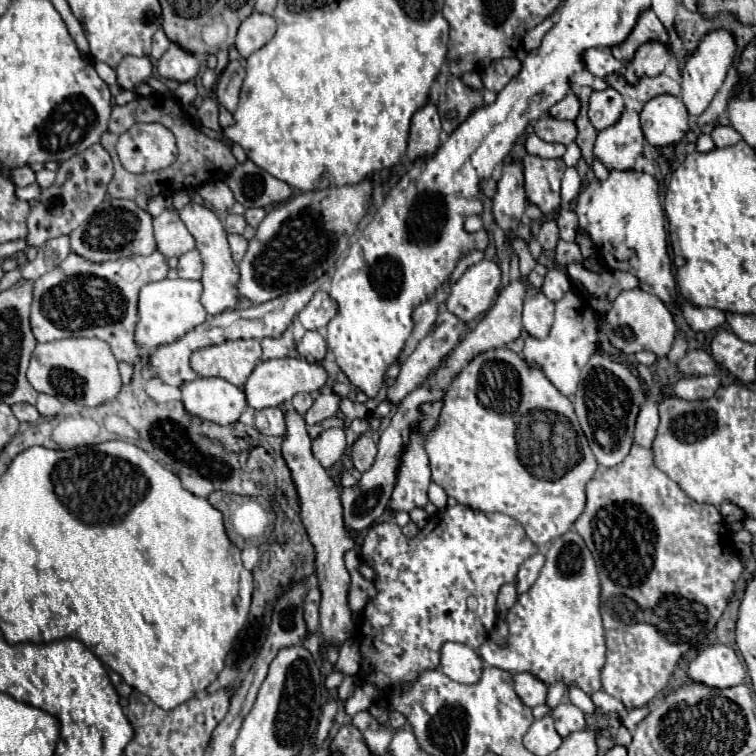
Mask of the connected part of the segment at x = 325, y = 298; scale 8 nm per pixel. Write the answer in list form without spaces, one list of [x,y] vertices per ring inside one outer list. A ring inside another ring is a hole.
[[[317,291],[309,305],[299,313],[299,321],[305,329],[317,331],[327,327],[327,323],[337,315],[337,303],[329,297],[327,291]]]

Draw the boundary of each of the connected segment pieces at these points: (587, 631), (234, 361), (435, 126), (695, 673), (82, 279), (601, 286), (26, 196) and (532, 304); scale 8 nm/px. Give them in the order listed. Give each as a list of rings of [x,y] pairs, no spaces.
[[[577,531],[557,537],[545,555],[545,565],[533,587],[519,595],[507,611],[509,645],[503,647],[487,639],[479,647],[479,657],[493,667],[511,673],[533,671],[545,683],[563,681],[579,685],[585,693],[601,689],[601,669],[605,665],[605,633],[599,615],[597,565]]]
[[[237,339],[195,351],[191,355],[191,369],[199,377],[221,377],[235,387],[243,387],[259,361],[261,361],[259,341]]]
[[[427,101],[411,119],[405,163],[435,153],[435,149],[439,147],[439,133],[441,133],[441,121],[437,113],[437,105]]]
[[[709,645],[705,647],[687,669],[687,677],[717,689],[741,685],[747,671],[735,651],[727,645]]]
[[[159,251],[147,257],[125,257],[123,261],[107,263],[93,263],[71,253],[59,267],[33,283],[33,335],[39,343],[65,337],[97,337],[109,343],[117,361],[133,365],[141,357],[133,337],[139,289],[151,281],[165,279],[167,271],[167,259]]]
[[[573,261],[567,265],[567,275],[573,281],[579,281],[591,295],[595,297],[607,297],[615,299],[623,289],[633,289],[639,287],[639,279],[631,273],[625,271],[603,271],[595,273],[583,267],[583,263]]]
[[[33,183],[33,185],[29,185],[29,187],[23,187],[23,189],[19,189],[19,187],[15,189],[15,197],[17,197],[17,199],[23,199],[23,201],[37,199],[39,193],[41,193],[41,187],[39,187],[37,183]]]
[[[541,291],[527,297],[523,305],[523,327],[531,337],[547,337],[547,329],[551,329],[555,303],[549,301]]]

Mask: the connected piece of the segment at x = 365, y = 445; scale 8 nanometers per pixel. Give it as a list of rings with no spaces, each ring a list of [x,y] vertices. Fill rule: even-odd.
[[[361,435],[355,443],[353,443],[353,451],[351,451],[351,457],[353,457],[353,465],[357,471],[367,471],[373,461],[375,461],[375,455],[377,455],[377,443],[367,437],[367,435]]]

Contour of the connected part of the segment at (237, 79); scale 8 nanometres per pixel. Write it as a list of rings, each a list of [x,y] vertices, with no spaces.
[[[229,61],[229,65],[223,69],[223,73],[217,79],[215,85],[217,101],[231,113],[235,111],[235,105],[239,101],[243,79],[245,79],[245,67],[239,61]]]

